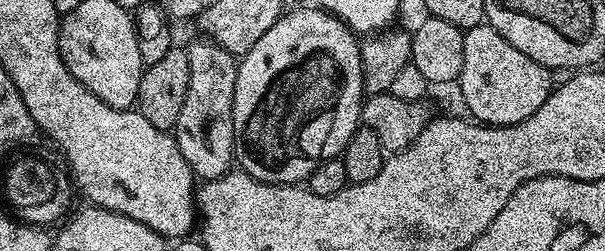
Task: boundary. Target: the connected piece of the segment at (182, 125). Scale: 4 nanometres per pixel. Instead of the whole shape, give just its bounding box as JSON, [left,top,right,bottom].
[173,41,239,180]

